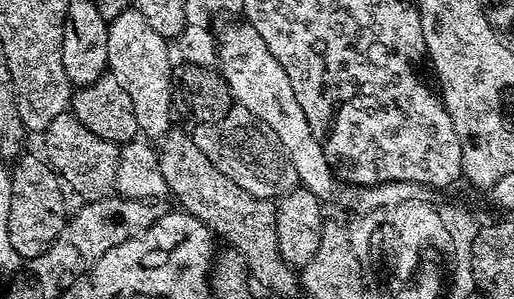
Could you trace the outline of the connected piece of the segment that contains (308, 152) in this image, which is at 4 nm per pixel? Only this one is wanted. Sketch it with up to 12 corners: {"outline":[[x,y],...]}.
{"outline":[[251,24],[218,29],[234,103],[279,140],[320,202],[376,214],[420,198],[409,182],[340,181],[289,74]]}

